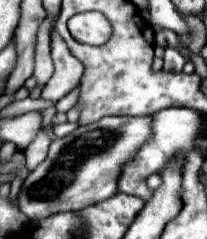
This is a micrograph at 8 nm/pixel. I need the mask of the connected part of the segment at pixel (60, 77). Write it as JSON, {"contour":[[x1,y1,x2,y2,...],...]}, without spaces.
{"contour":[[54,28,50,34,50,48,52,48,52,60,56,70,54,76,42,88,42,98,58,102,64,94,68,94,74,86,78,86,84,66,78,58,72,56,66,42,60,38,60,34,56,34]]}

